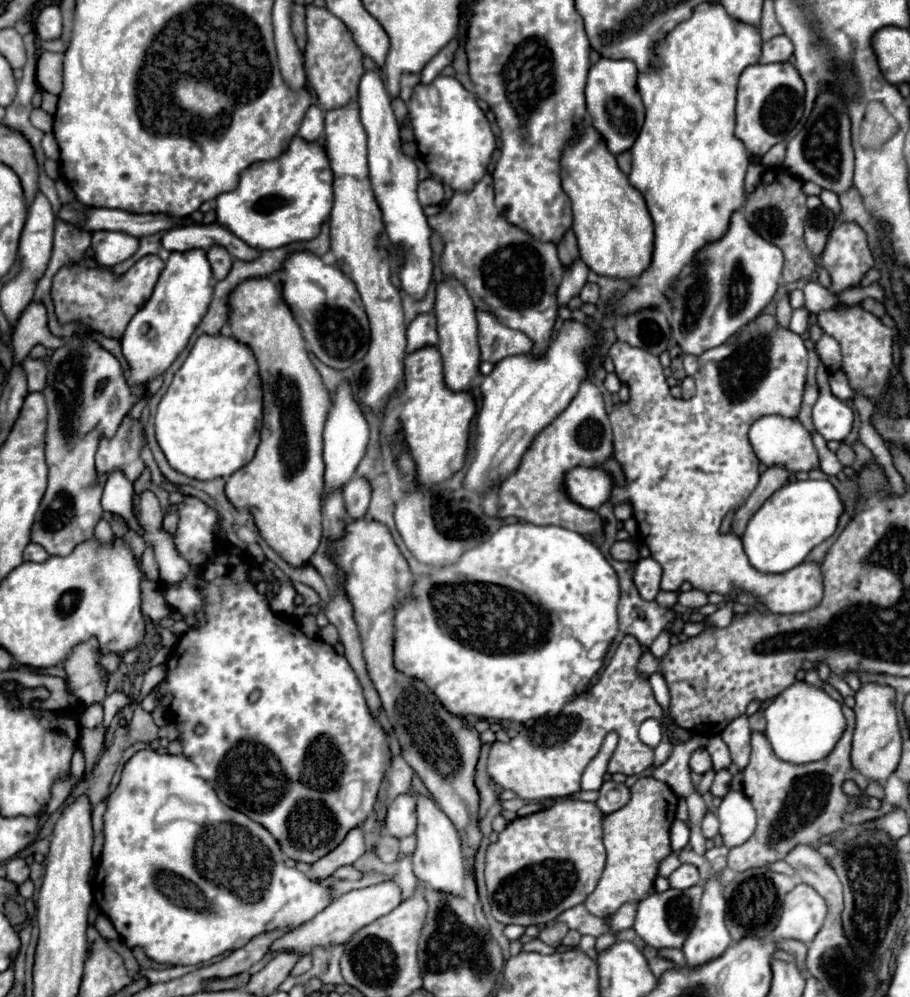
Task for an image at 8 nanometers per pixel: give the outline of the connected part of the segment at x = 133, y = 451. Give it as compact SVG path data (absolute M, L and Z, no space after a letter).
M128 416L118 428L116 436L110 440L102 440L96 452L96 468L98 472L112 474L114 470L122 470L130 482L136 482L146 464L140 460L144 438L140 430L140 422L132 422Z

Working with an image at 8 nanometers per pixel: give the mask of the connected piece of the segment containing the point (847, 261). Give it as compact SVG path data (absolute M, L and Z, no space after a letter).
M836 224L822 252L822 266L830 274L832 282L828 290L832 294L858 286L858 282L874 266L866 232L858 224Z

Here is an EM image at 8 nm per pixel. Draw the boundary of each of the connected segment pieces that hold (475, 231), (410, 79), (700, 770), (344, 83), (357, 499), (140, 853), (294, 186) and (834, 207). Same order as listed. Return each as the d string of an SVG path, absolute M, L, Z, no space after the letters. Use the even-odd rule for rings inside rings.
M490 174L472 192L454 192L442 212L428 218L428 222L444 242L440 258L442 276L462 282L478 310L490 310L498 322L528 334L534 340L532 354L542 354L550 344L558 316L556 290L564 272L556 244L536 240L518 226L512 226L496 210Z
M402 74L400 78L400 98L408 102L408 96L412 94L412 88L420 82L420 74Z
M698 748L692 752L690 756L690 768L696 772L696 774L704 774L712 768L712 760L710 760L710 754L706 752L706 748Z
M306 6L306 50L304 50L304 70L308 88L316 92L318 106L328 112L332 108L344 108L358 98L360 76L366 72L362 64L362 50L352 38L350 30L342 20L330 14L326 8Z
M352 478L346 486L344 486L344 504L346 504L346 512L352 520L364 518L368 504L370 504L370 484L364 478Z
M138 750L126 764L122 770L122 778L120 784L116 786L116 790L108 796L108 808L104 814L104 848L100 854L100 864L98 870L94 874L92 880L92 894L94 900L100 908L100 912L104 916L108 916L116 928L116 932L120 934L120 938L124 940L124 944L128 948L142 948L146 952L148 958L162 962L162 964L174 964L174 966L186 966L186 964L200 964L200 962L208 962L214 956L220 956L224 952L232 952L242 948L252 936L258 936L260 932L268 932L272 928L296 928L308 920L312 920L318 912L322 912L332 900L334 894L330 892L330 888L322 882L314 882L310 880L306 874L302 874L296 868L288 868L282 860L282 850L276 848L276 840L272 838L272 834L258 822L250 820L248 816L244 816L242 812L222 804L214 792L214 788L204 782L200 776L194 774L196 766L186 758L186 756L172 756L172 754L158 754L156 750ZM170 796L180 798L182 802L188 802L192 806L198 808L198 816L156 816L158 810L166 804L166 800Z
M298 134L274 160L250 164L232 192L216 198L218 222L256 250L274 250L292 242L306 242L320 234L332 210L332 168L324 142L306 142Z
M822 190L820 198L822 198L824 206L826 206L826 208L830 208L836 216L840 214L840 202L838 202L838 196L836 196L834 192L830 192L830 190Z

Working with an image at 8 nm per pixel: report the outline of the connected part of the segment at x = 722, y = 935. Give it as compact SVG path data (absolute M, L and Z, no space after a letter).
M710 876L710 878L704 880L702 886L704 886L704 892L702 892L702 900L700 900L696 922L694 922L686 942L682 944L682 952L684 952L684 958L686 958L688 966L704 964L704 960L716 958L716 956L720 956L720 952L724 952L724 948L728 948L728 944L732 944L732 938L730 938L726 922L724 922L726 898L722 894L722 882L716 876Z

